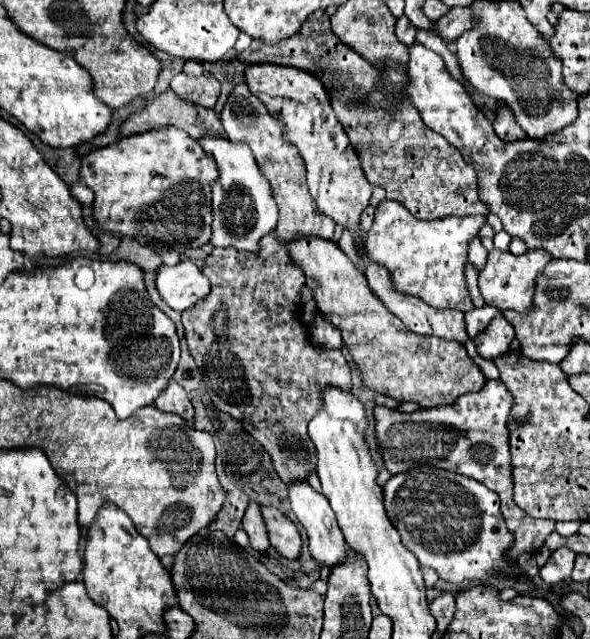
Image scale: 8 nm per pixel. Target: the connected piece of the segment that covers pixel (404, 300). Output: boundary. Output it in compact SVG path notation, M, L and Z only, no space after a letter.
M362 250L362 262L364 262L364 272L366 272L366 278L368 278L368 284L370 284L372 292L384 302L384 306L388 306L388 310L392 314L396 314L404 322L404 326L408 330L412 330L414 334L424 334L424 336L438 336L438 338L444 338L444 340L450 340L450 342L460 342L460 344L468 342L468 334L466 334L466 324L464 324L464 314L462 312L458 312L458 310L436 310L432 306L426 306L420 298L398 294L392 288L390 274L384 270L384 266L372 264L366 258L364 250Z

